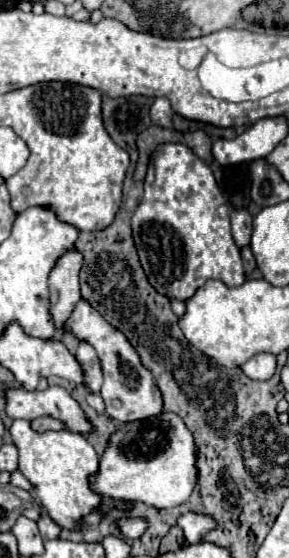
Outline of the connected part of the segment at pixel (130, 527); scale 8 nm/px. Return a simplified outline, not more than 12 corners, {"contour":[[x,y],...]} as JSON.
{"contour":[[125,517],[119,527],[127,539],[145,533],[145,519]]}

